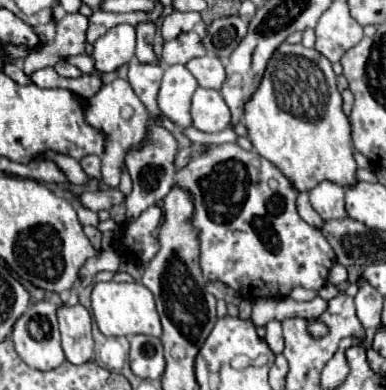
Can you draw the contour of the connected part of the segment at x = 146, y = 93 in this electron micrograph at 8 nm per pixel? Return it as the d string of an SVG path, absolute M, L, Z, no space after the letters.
M137 57L129 61L129 83L135 91L135 95L143 101L143 105L155 115L161 117L161 111L157 107L157 91L163 77L163 63L155 65L143 65Z

